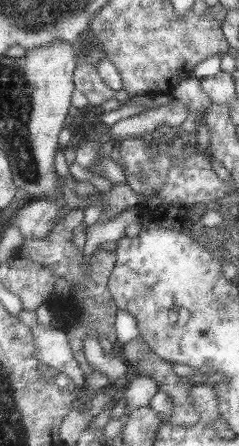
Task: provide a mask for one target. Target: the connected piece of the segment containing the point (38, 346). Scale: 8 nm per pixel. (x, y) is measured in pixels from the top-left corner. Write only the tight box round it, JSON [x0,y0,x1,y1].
[33,325,77,369]

